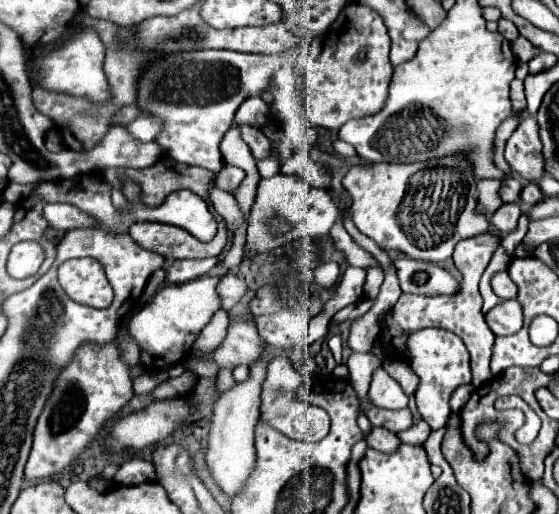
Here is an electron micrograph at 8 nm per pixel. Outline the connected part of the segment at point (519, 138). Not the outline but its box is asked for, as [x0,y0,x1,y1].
[505,117,543,183]

